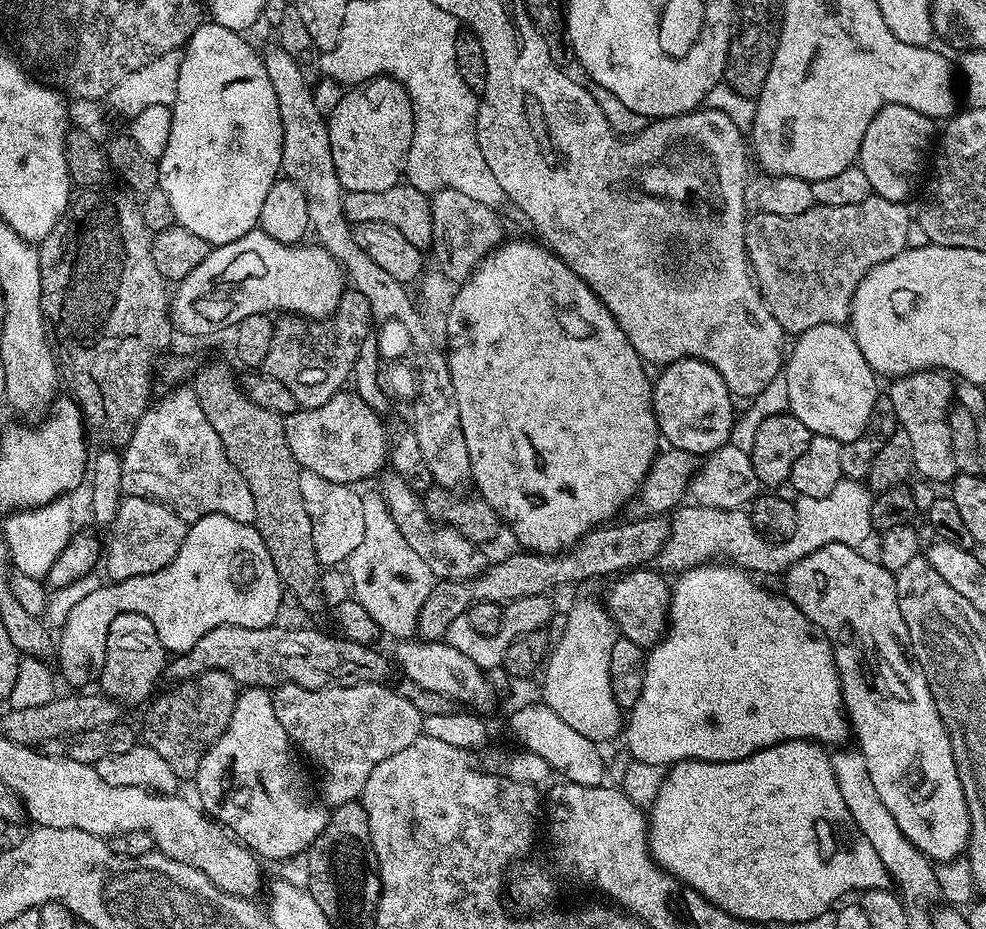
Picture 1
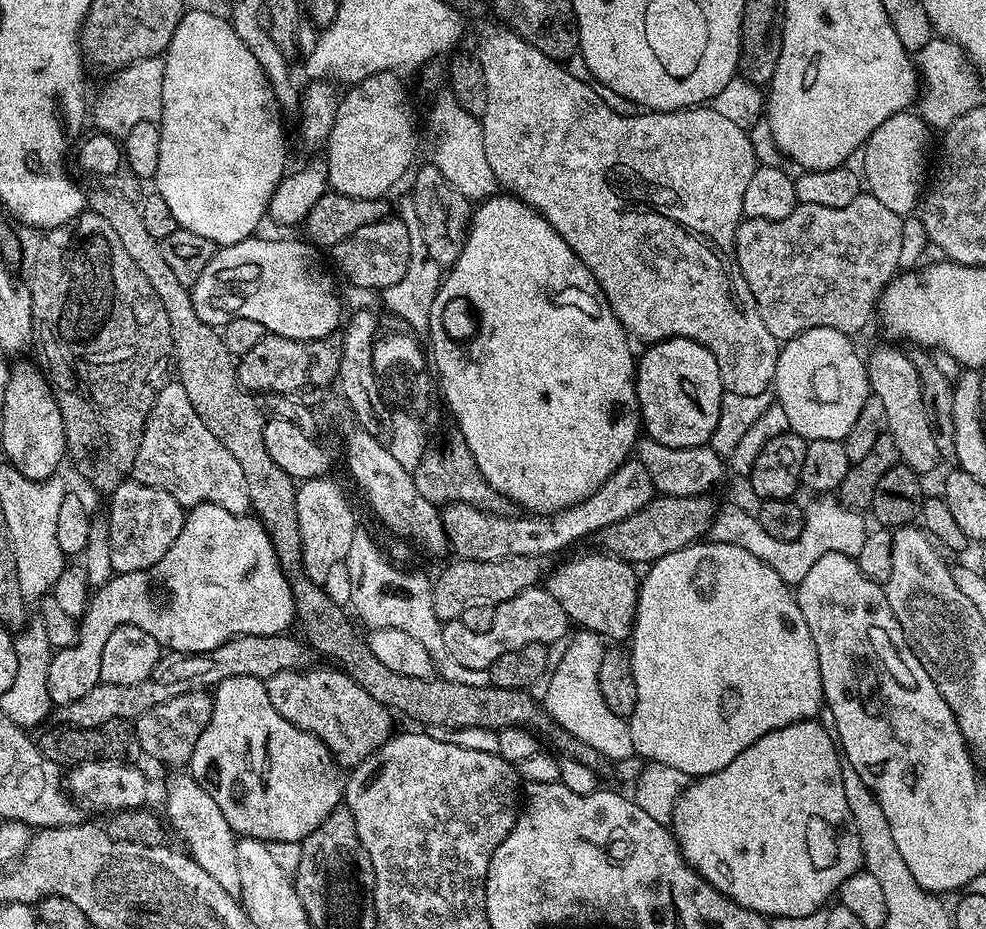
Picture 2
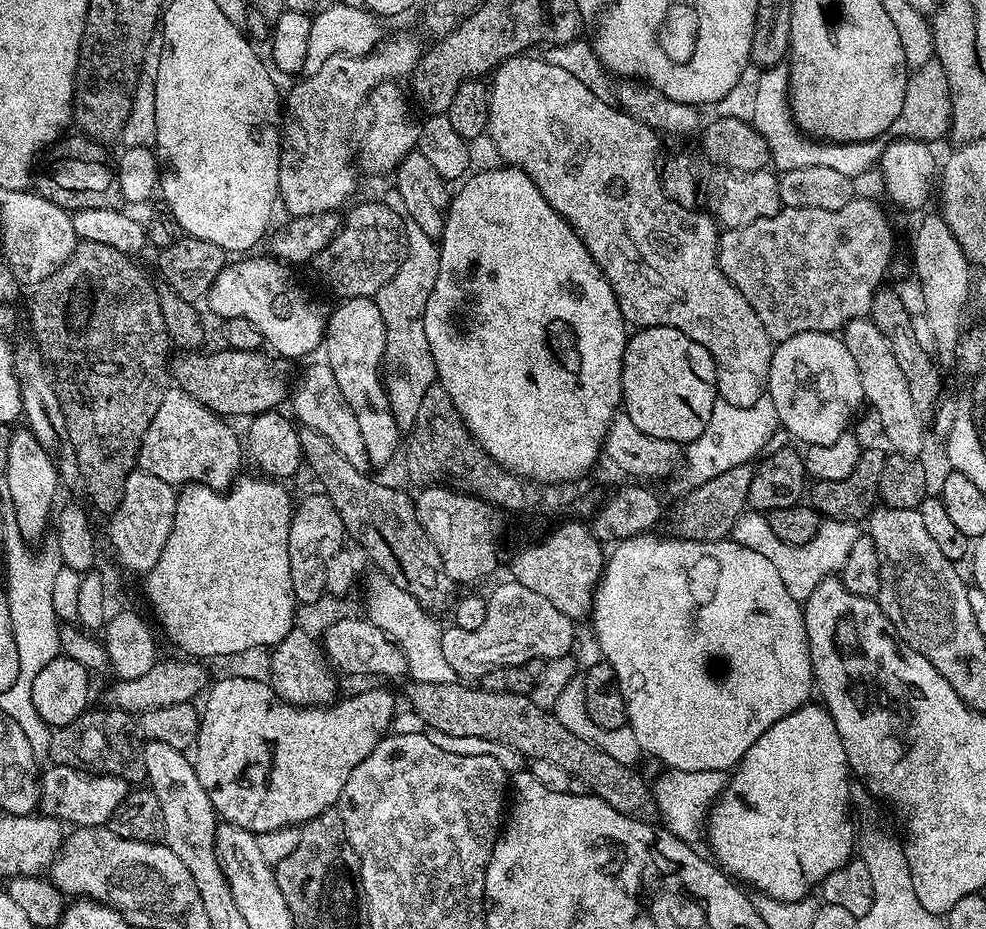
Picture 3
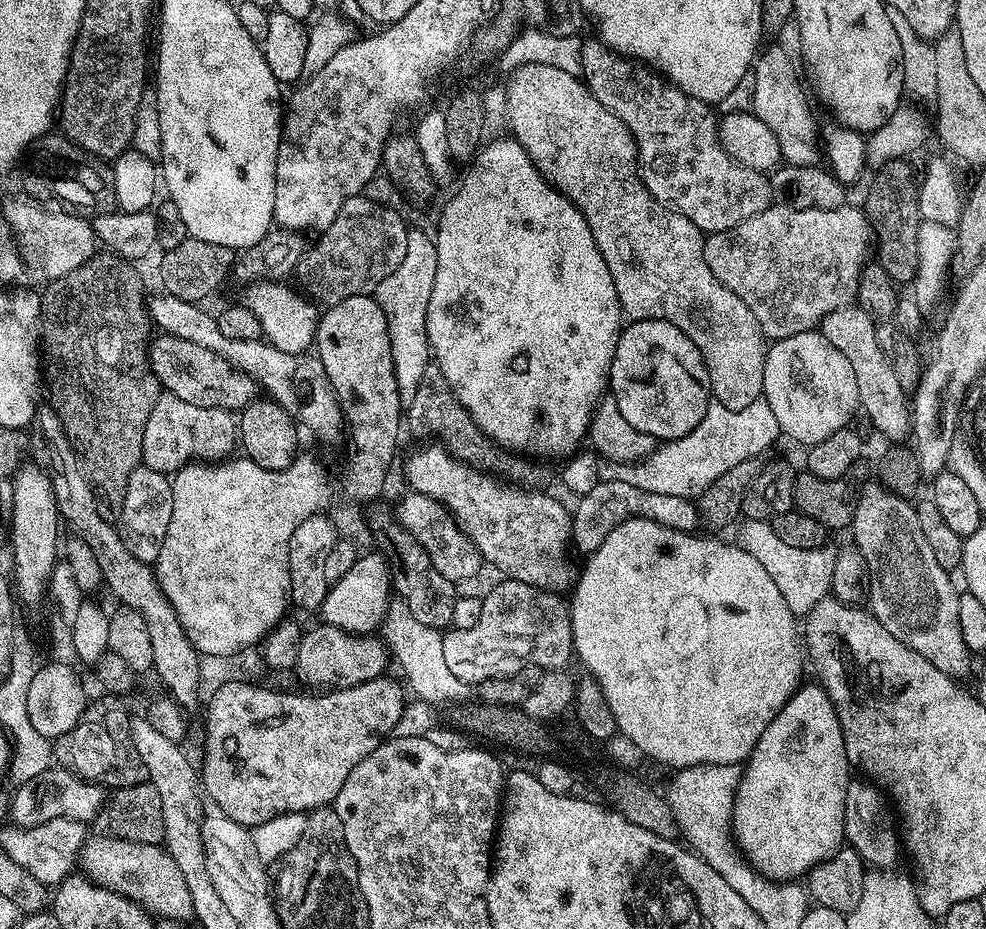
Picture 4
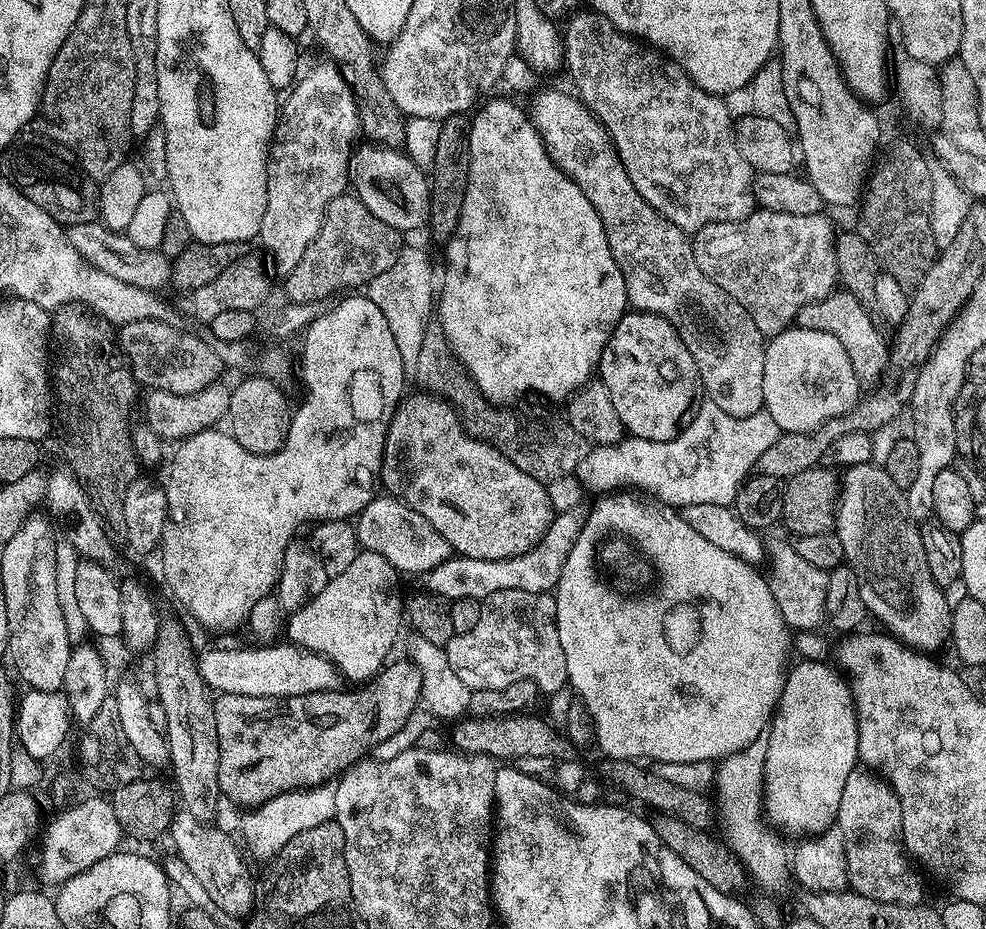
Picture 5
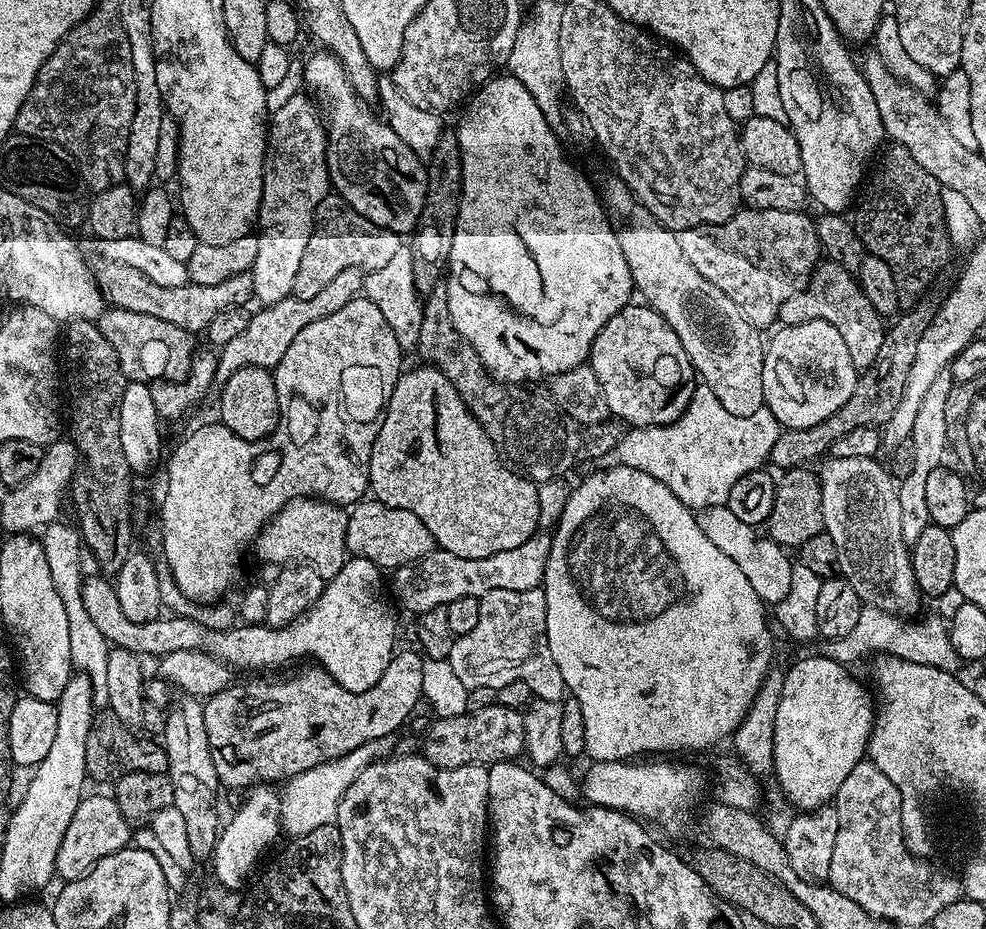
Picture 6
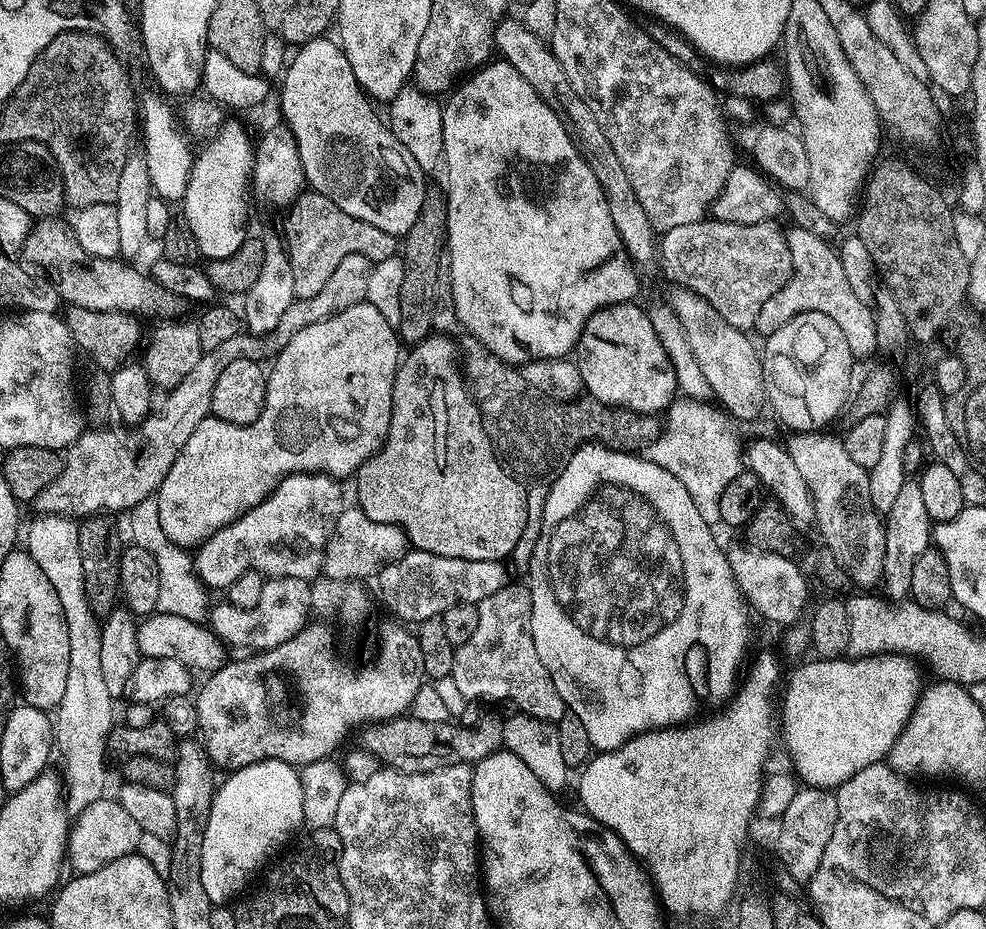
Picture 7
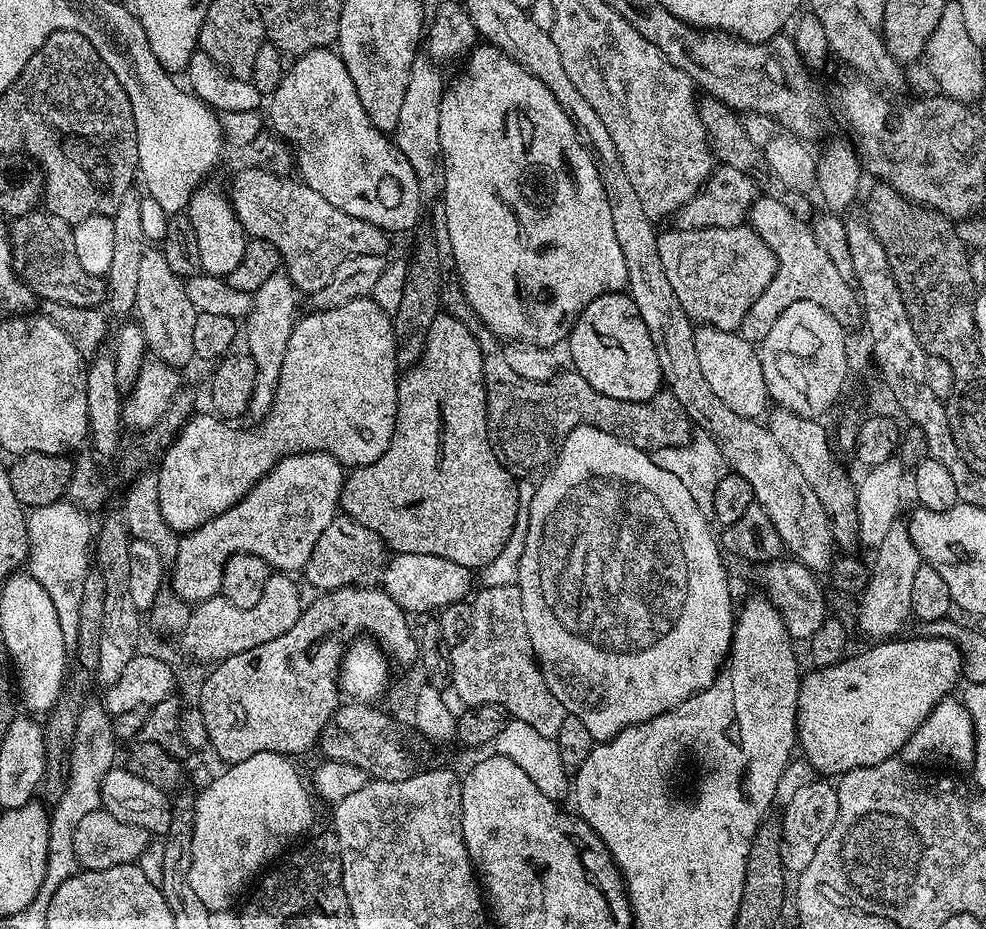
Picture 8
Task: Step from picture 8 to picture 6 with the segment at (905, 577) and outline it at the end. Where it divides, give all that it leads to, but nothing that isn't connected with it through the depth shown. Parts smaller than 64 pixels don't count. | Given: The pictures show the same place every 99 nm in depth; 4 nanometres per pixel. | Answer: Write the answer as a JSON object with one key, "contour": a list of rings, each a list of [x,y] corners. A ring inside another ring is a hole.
{"contour":[[[945,374],[934,378],[925,397],[922,398],[918,415],[914,418],[914,430],[912,431],[912,442],[915,451],[915,463],[913,473],[906,479],[899,481],[900,502],[902,504],[902,538],[911,544],[926,530],[929,524],[928,511],[926,510],[926,481],[929,474],[935,468],[945,463],[944,455],[949,455],[950,445],[946,434],[946,402],[950,398],[954,387],[951,375]]]}

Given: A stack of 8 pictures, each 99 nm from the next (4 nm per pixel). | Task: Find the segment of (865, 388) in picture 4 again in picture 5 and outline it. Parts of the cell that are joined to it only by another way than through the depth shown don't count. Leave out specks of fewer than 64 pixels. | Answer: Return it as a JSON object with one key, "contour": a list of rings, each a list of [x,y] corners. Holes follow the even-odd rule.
{"contour":[[[837,290],[831,296],[822,298],[818,302],[810,302],[798,310],[794,324],[798,328],[809,328],[810,330],[822,330],[829,332],[842,342],[842,350],[850,354],[850,366],[854,366],[854,374],[862,386],[879,385],[888,365],[888,354],[890,351],[889,341],[884,340],[882,333],[876,329],[872,321],[873,313],[854,298],[854,294],[847,290]]]}

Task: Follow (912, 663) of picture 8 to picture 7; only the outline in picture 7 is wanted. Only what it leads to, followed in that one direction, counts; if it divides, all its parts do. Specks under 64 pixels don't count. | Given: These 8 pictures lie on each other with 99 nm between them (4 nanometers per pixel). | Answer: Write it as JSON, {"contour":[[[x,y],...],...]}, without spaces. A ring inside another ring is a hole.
{"contour":[[[907,656],[813,659],[794,669],[784,688],[784,744],[795,775],[804,779],[807,787],[835,790],[854,778],[858,770],[866,770],[866,766],[874,766],[887,757],[922,691],[921,669]]]}

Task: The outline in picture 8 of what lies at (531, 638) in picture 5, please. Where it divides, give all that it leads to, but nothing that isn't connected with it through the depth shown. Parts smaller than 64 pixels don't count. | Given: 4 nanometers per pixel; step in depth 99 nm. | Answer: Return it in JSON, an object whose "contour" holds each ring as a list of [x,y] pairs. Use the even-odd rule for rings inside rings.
{"contour":[[[507,584],[489,588],[481,587],[479,591],[475,593],[476,600],[471,601],[470,634],[466,634],[466,638],[462,638],[462,642],[455,644],[450,652],[452,658],[451,688],[458,690],[466,706],[496,704],[503,708],[511,719],[526,722],[526,726],[532,726],[534,730],[538,730],[538,734],[555,738],[558,730],[562,730],[562,722],[566,713],[562,702],[558,702],[558,698],[550,694],[544,675],[540,673],[540,665],[536,663],[536,655],[533,654],[530,646],[530,634],[526,630],[526,618],[522,618],[520,589],[515,584]]]}

